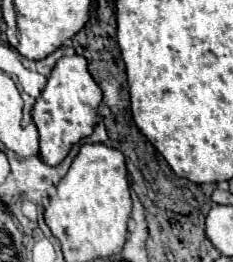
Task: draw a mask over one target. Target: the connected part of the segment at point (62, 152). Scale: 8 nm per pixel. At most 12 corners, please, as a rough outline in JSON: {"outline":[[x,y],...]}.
{"outline":[[61,57],[33,107],[39,153],[59,165],[93,133],[101,89]]}

